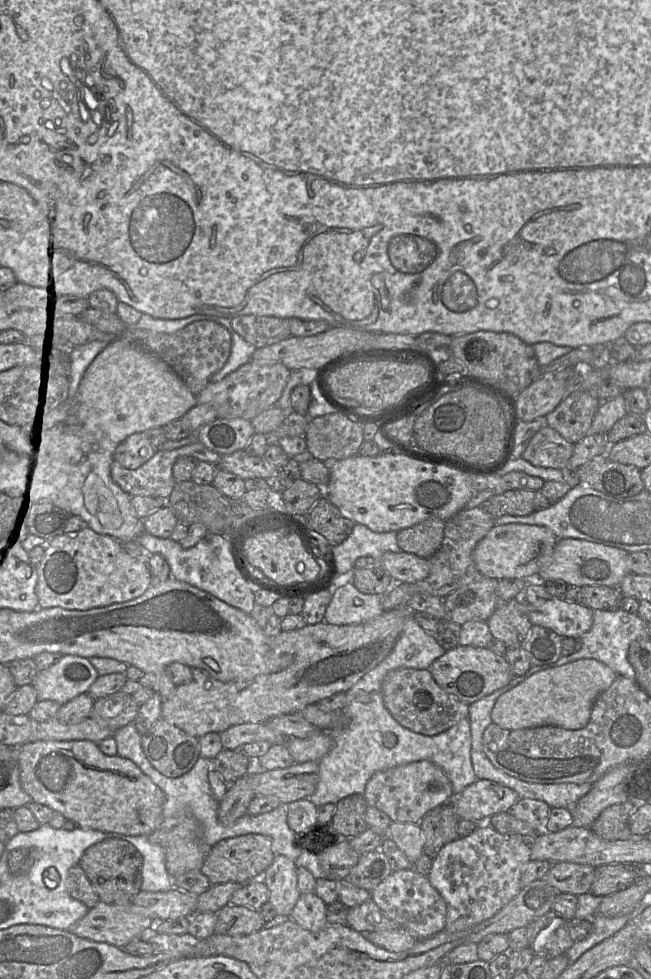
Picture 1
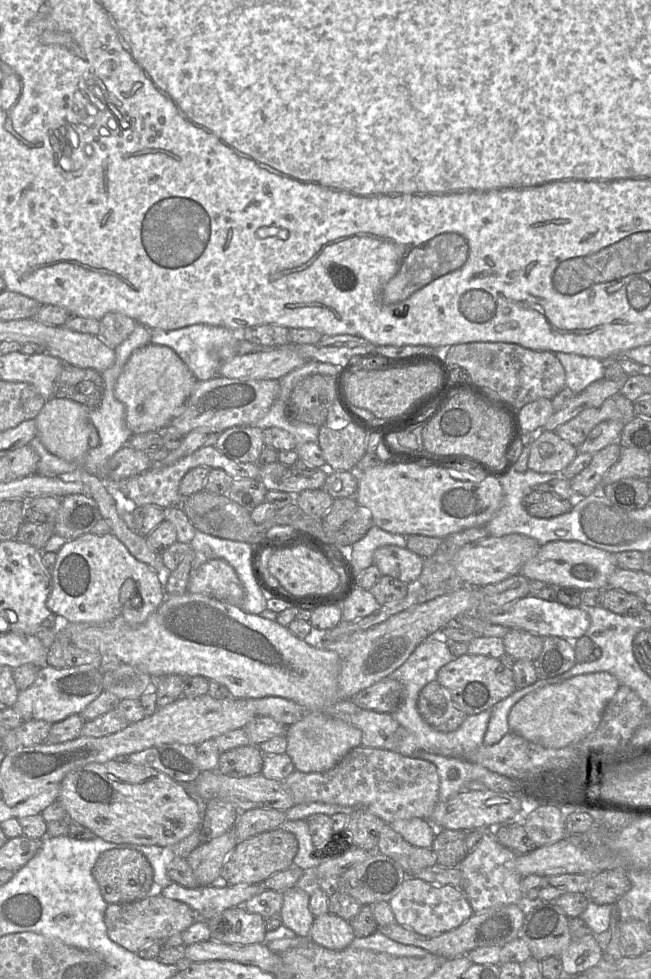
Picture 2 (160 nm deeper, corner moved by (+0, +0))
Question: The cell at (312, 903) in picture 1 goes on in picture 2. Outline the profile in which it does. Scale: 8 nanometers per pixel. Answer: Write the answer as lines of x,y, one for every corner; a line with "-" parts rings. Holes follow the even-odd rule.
328,912
314,918
309,938
325,948
343,950
355,936
348,921

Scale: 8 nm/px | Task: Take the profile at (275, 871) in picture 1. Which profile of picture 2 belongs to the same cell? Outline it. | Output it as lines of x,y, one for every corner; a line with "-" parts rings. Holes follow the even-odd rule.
296,887
285,890
280,911
283,924
297,936
309,938
314,916
309,909
310,891

